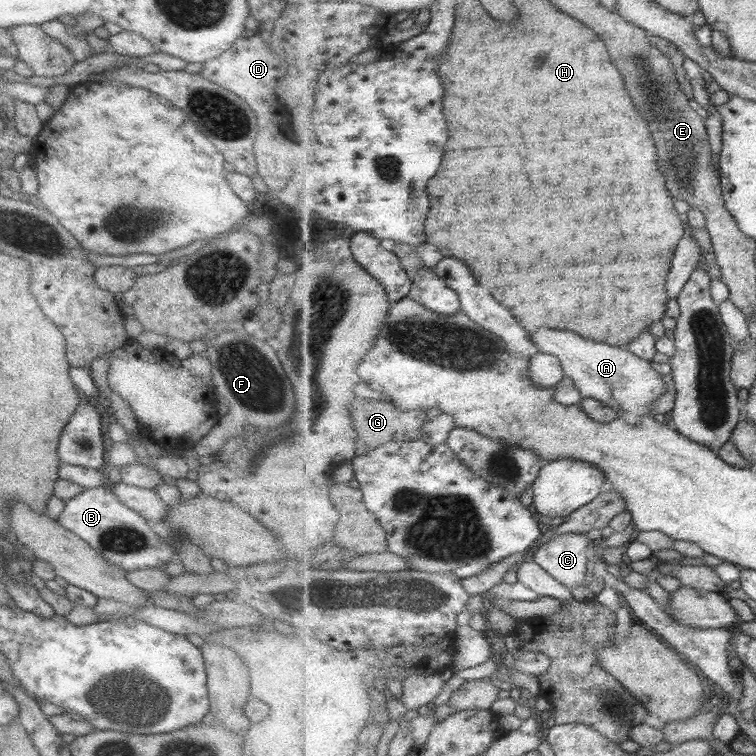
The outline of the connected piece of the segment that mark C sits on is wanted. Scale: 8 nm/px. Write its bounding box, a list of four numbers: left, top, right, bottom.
[532,534,591,588]

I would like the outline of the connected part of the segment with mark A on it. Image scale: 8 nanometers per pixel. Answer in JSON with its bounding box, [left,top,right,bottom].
[531,328,667,426]

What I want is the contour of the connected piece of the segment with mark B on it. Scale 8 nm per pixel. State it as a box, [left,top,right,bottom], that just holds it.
[56,486,176,572]

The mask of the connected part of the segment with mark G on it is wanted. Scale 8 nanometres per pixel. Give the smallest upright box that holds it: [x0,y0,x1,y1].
[351,397,425,455]

